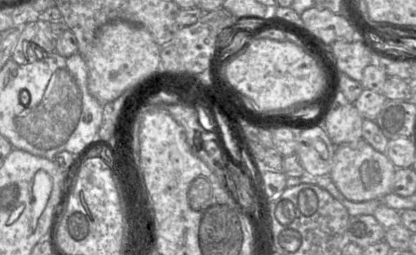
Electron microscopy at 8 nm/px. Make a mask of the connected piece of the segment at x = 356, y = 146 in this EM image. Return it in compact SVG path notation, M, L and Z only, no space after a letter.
M360 139L336 147L333 167L329 173L339 192L349 201L364 202L381 199L393 192L395 166L384 154L376 151L365 140Z

